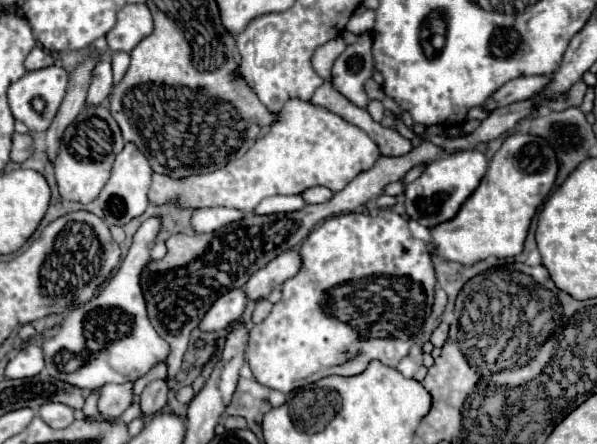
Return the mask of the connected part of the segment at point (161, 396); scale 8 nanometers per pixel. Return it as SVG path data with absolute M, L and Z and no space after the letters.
M152 381L146 385L144 393L140 395L140 409L142 409L142 417L148 415L156 415L158 411L162 411L168 403L168 385L166 381Z

